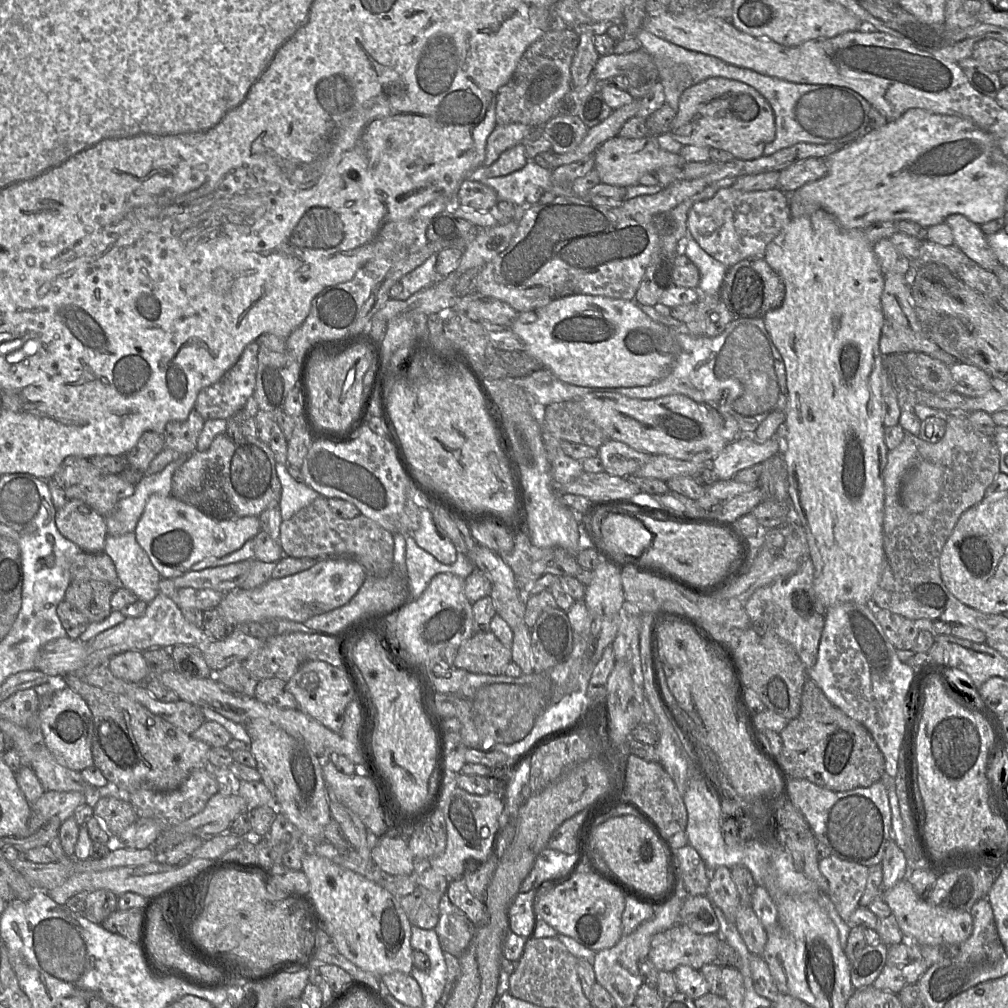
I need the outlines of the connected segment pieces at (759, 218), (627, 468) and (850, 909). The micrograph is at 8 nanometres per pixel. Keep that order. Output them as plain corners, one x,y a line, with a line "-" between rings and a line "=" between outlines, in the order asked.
733,186
720,189
712,198
696,202
687,217
688,235
711,257
725,266
752,258
764,258
767,245
782,231
792,218
787,194
778,188
747,192
=
612,439
607,440
598,448
598,457
603,463
604,472
617,477
634,475
652,456
=
835,855
820,860
819,870
828,882
828,896
842,920
849,923
865,891
869,868

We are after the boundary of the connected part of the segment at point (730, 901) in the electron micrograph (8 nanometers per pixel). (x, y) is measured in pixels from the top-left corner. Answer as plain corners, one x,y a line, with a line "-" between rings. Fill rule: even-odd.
719,866
710,873
710,883
705,896
722,910
729,922
735,924
741,900
728,867

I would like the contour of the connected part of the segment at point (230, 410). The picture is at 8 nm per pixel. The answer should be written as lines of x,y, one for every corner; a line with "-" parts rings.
256,341
249,343
237,362
218,381
199,391
194,409
204,420
229,419
254,394
258,367
258,351
259,345

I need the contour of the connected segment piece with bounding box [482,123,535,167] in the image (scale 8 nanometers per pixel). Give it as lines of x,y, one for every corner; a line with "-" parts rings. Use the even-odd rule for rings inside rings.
521,123
497,125
487,138
485,159
482,167
493,164
502,152
520,143
534,129
534,127

